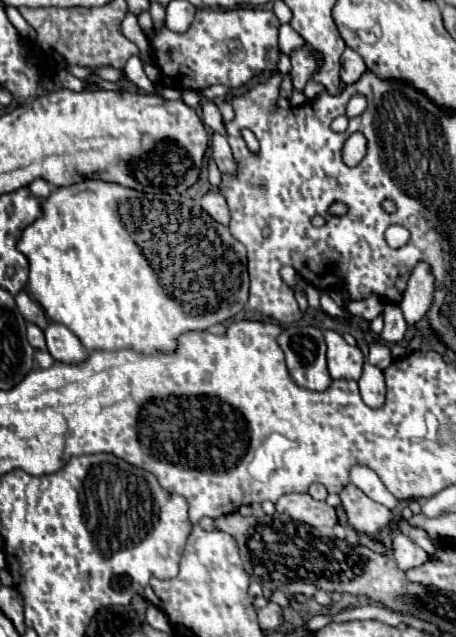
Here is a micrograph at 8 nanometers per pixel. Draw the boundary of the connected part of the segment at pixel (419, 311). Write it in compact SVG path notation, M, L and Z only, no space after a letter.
M419 262L409 278L407 290L399 304L407 324L415 326L427 314L427 310L433 304L433 292L435 292L433 268L427 262Z

